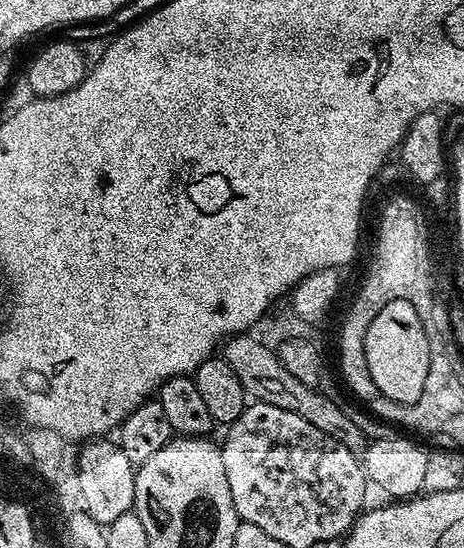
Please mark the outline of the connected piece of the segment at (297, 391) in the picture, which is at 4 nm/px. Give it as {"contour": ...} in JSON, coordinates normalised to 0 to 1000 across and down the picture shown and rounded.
{"contour":[[[545,606],[506,608],[504,613],[487,617],[474,637],[478,650],[509,677],[509,692],[526,704],[532,719],[547,732],[586,735],[586,743],[612,743],[672,772],[672,779],[690,779],[713,794],[724,794],[726,803],[741,808],[761,827],[778,828],[784,819],[780,805],[780,783],[763,776],[763,768],[709,724],[703,717],[692,717],[692,708],[651,699],[647,692],[629,684],[619,670],[612,670],[599,653],[597,642],[588,635],[573,631],[569,624],[554,622]]]}

